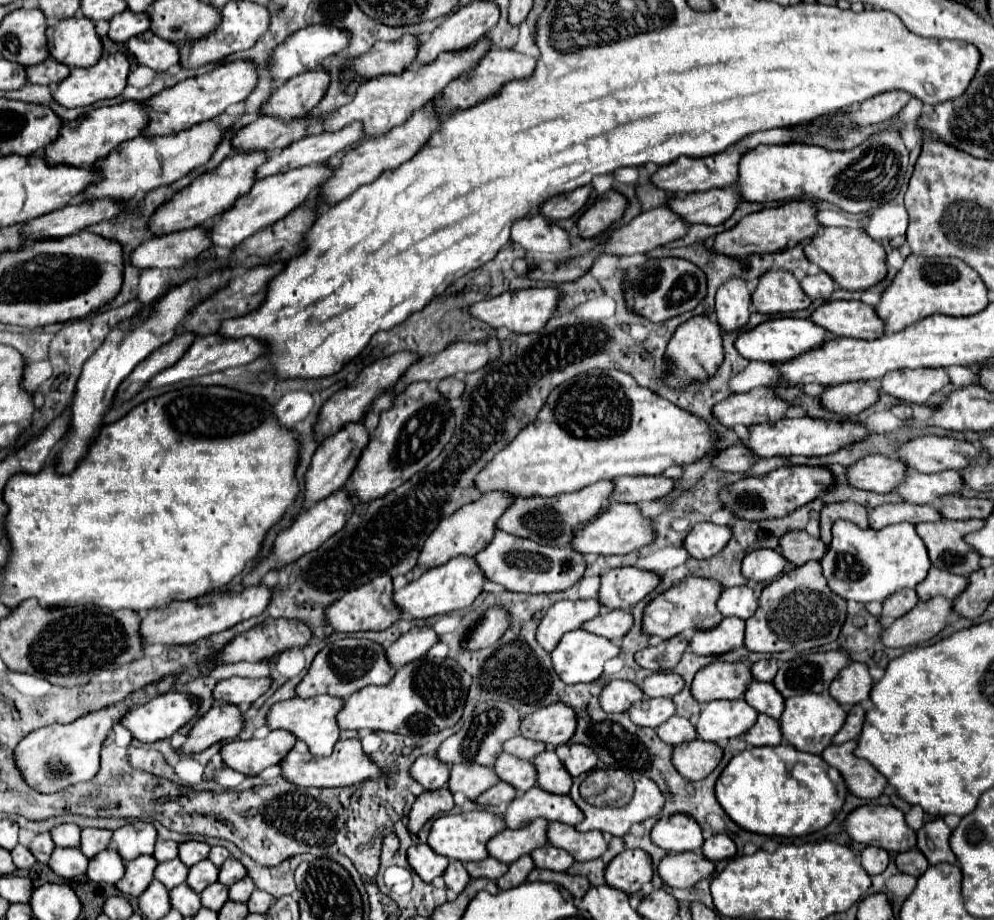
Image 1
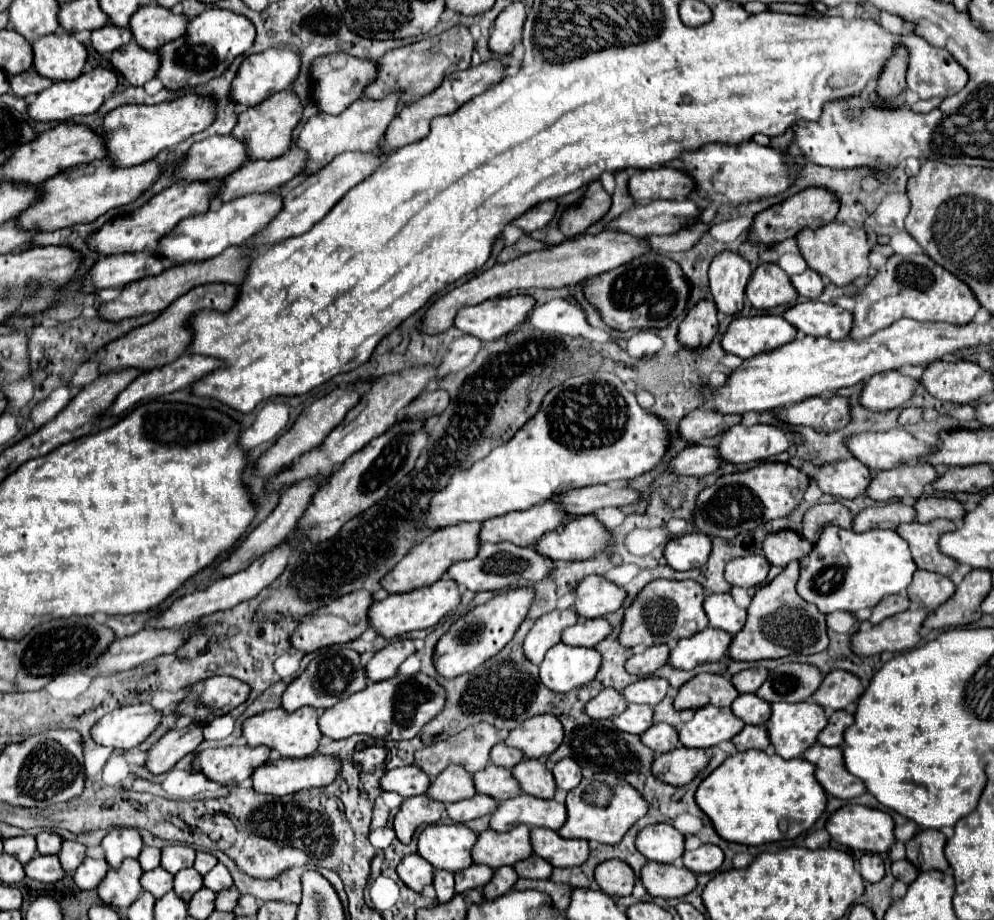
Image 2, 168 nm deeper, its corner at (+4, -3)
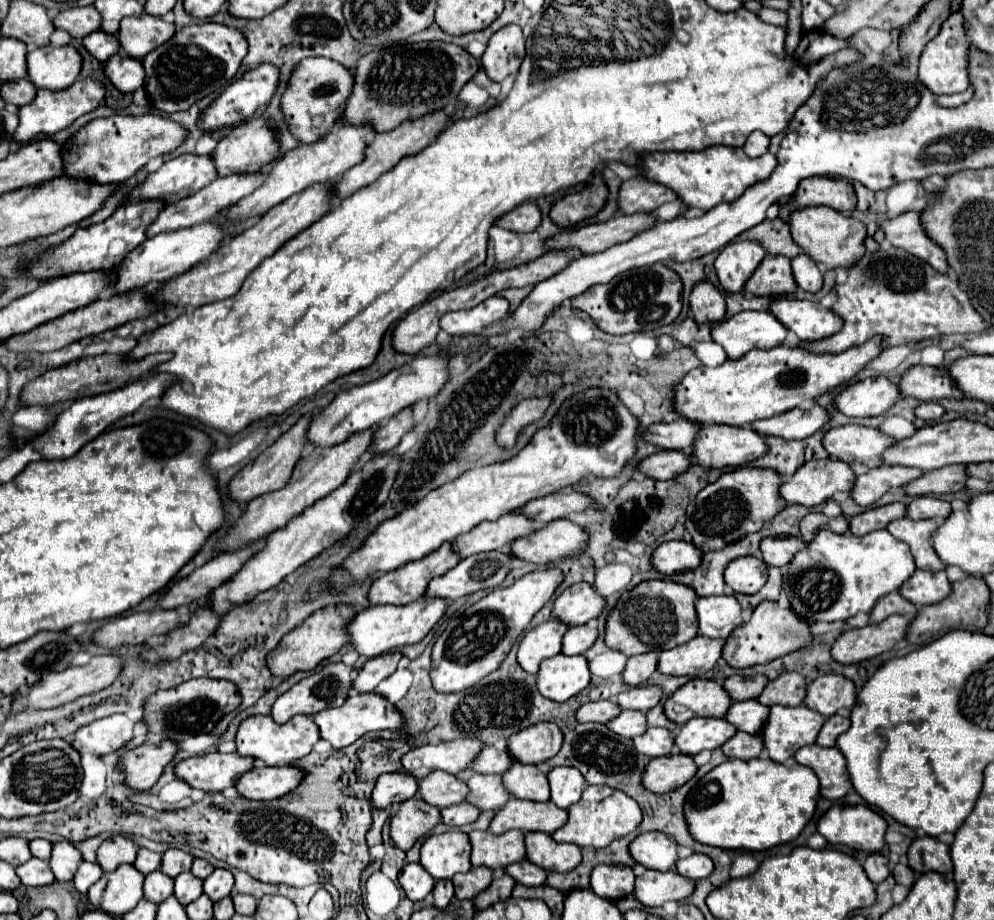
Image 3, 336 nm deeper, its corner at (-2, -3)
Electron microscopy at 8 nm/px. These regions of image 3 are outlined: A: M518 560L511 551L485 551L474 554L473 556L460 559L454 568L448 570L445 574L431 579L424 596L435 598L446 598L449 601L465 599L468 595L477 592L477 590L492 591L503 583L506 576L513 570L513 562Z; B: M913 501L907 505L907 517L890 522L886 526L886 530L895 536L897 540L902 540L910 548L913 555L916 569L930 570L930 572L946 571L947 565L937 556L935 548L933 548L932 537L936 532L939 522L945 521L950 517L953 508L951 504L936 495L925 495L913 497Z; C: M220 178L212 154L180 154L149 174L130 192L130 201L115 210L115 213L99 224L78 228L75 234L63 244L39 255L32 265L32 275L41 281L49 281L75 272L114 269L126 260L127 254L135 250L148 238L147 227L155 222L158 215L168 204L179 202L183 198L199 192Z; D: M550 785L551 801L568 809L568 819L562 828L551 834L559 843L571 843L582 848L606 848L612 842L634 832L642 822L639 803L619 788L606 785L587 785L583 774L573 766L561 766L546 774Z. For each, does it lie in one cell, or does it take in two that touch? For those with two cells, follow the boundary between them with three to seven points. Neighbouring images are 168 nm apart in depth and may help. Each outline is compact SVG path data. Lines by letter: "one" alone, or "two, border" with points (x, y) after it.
A: one
B: two, border (906, 517), (916, 520), (932, 517), (938, 522)
C: two, border (130, 201), (159, 198), (167, 204)
D: two, border (587, 785), (582, 790), (579, 799), (568, 809)

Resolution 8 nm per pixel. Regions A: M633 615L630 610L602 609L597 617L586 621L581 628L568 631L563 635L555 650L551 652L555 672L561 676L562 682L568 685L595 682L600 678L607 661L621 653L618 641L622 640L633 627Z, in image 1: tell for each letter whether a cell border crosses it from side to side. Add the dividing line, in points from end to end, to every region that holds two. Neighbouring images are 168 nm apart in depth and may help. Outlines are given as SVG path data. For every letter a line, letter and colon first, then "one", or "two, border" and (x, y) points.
A: two, border (581, 628), (599, 635), (617, 642)

